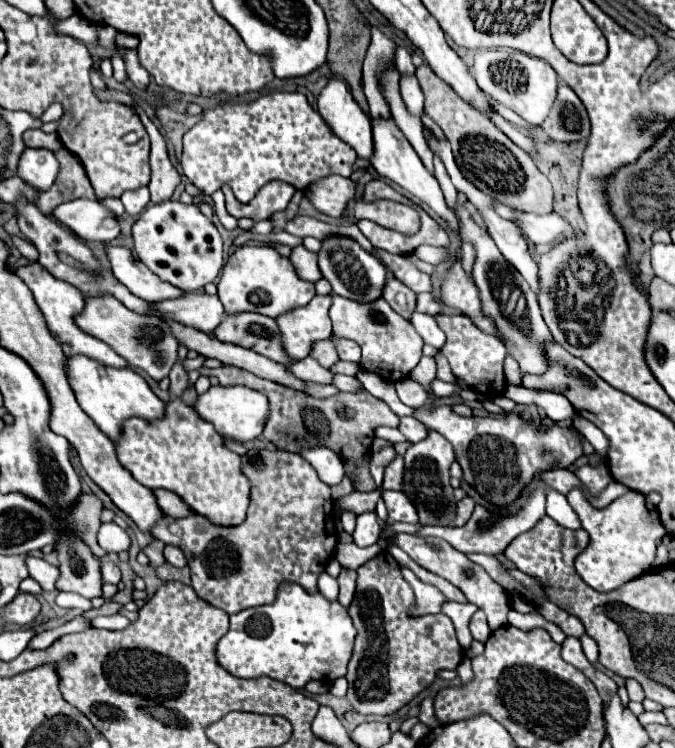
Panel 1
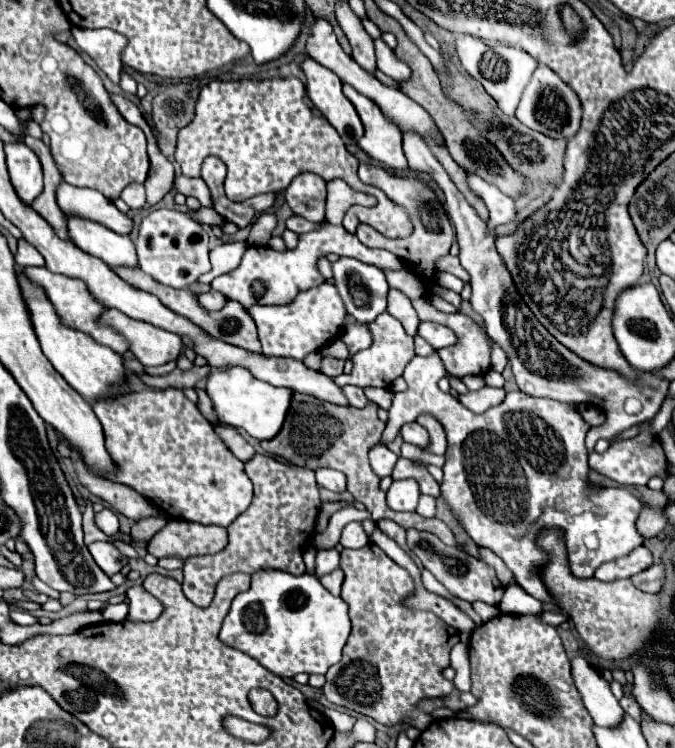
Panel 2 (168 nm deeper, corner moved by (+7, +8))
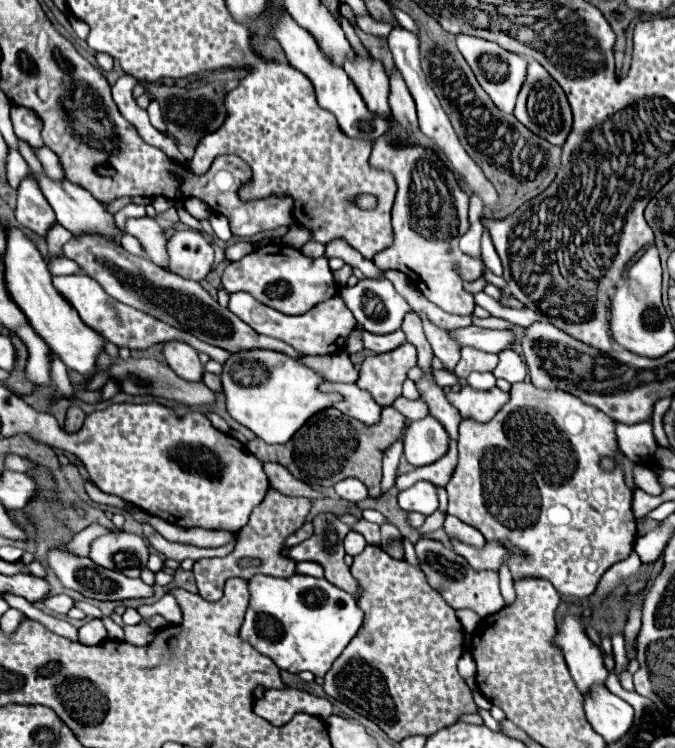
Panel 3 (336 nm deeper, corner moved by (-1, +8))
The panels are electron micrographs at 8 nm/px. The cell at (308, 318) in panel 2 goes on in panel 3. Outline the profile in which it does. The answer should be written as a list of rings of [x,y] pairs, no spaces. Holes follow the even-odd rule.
[[[233,292],[229,296],[229,306],[227,308],[235,316],[239,316],[245,324],[249,324],[255,332],[271,336],[271,338],[277,338],[277,340],[283,340],[285,344],[293,346],[303,356],[335,354],[339,350],[343,350],[345,348],[345,340],[349,338],[349,334],[357,326],[357,320],[353,318],[349,308],[345,306],[341,294],[335,294],[329,300],[315,304],[309,312],[305,312],[301,316],[289,316],[289,314],[283,314],[283,312],[277,312],[277,310],[257,302],[247,292]]]

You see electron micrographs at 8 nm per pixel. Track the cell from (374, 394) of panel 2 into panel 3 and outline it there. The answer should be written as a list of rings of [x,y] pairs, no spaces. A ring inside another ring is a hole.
[[[399,396],[395,402],[393,402],[393,408],[397,412],[401,412],[405,418],[409,420],[417,420],[417,418],[423,418],[427,416],[427,408],[421,400],[407,400],[403,396]]]

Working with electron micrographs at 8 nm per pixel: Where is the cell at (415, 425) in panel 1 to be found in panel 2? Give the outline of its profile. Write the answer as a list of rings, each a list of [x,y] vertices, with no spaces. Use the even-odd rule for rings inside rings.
[[[417,422],[405,424],[405,426],[401,428],[401,438],[403,438],[405,442],[417,446],[417,448],[427,448],[427,446],[429,446],[429,432],[427,432],[423,426],[419,426]]]

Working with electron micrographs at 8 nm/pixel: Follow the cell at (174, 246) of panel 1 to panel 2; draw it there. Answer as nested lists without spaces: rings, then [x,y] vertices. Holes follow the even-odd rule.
[[[153,210],[143,222],[135,242],[139,268],[151,274],[157,282],[171,288],[187,288],[201,274],[211,270],[209,264],[209,236],[201,224],[193,222],[185,212],[179,210]]]

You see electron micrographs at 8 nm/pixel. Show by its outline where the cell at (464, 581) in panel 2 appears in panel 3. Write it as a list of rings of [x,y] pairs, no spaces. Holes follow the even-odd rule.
[[[419,538],[419,542],[415,544],[415,552],[417,558],[421,562],[421,570],[425,572],[429,584],[455,608],[469,608],[475,610],[481,618],[491,616],[493,612],[499,612],[505,602],[503,596],[499,592],[499,574],[495,570],[475,570],[471,568],[471,564],[459,556],[455,550],[443,546],[437,540],[431,538]]]

